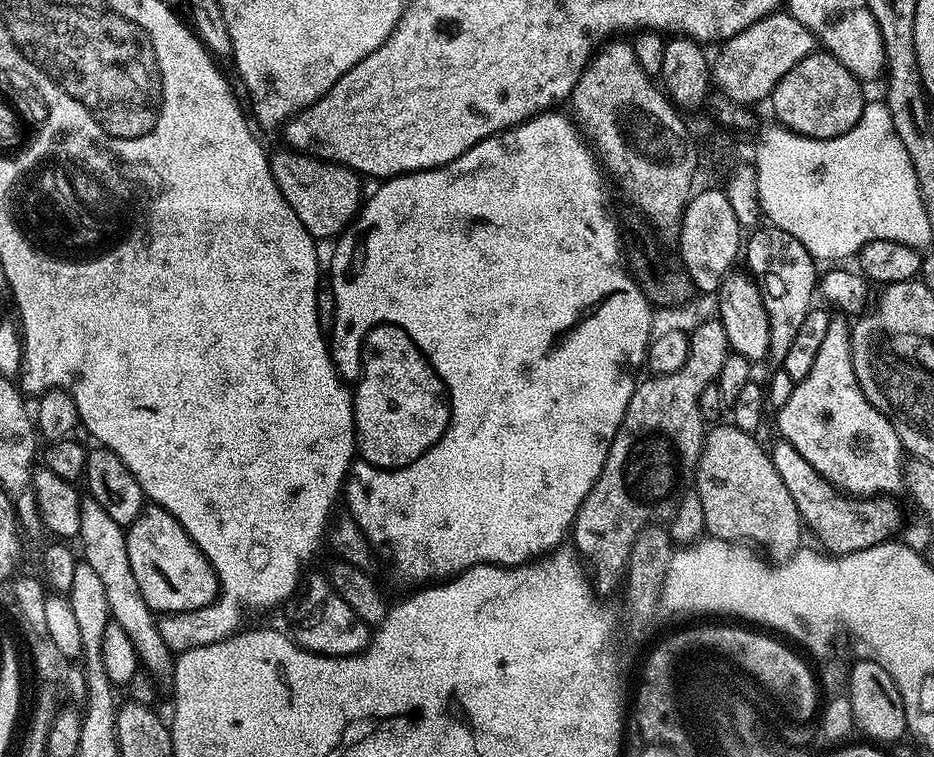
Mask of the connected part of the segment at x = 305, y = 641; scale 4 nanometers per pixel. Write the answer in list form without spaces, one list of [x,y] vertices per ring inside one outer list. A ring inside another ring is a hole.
[[[327,579],[312,580],[303,589],[302,595],[295,601],[296,609],[292,612],[290,635],[307,652],[316,652],[320,656],[359,656],[368,646],[370,628],[342,602]]]

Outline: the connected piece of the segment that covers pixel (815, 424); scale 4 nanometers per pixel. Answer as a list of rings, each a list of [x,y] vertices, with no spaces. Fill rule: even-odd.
[[[836,314],[831,317],[826,331],[826,338],[823,339],[822,346],[818,350],[814,366],[811,367],[806,378],[796,382],[794,394],[790,394],[786,406],[779,408],[775,416],[776,424],[780,427],[779,435],[783,439],[788,440],[790,446],[794,446],[794,450],[798,450],[798,454],[802,454],[802,458],[806,458],[806,462],[810,462],[810,466],[814,466],[814,470],[820,475],[821,481],[827,482],[833,489],[839,490],[852,498],[876,498],[881,494],[899,493],[905,487],[906,470],[898,470],[898,466],[896,466],[896,462],[906,462],[906,460],[896,460],[896,447],[901,444],[900,439],[894,430],[891,420],[887,416],[882,415],[868,401],[866,394],[862,394],[860,383],[854,374],[850,324],[843,315]],[[856,426],[860,430],[870,430],[870,442],[868,444],[872,444],[872,446],[868,446],[868,448],[880,450],[886,456],[886,458],[882,458],[882,464],[880,464],[882,470],[872,472],[874,476],[868,476],[870,478],[868,482],[864,482],[862,478],[870,472],[870,466],[868,466],[868,470],[854,470],[854,468],[856,468],[856,462],[858,462],[858,466],[870,464],[870,458],[874,458],[874,452],[868,452],[866,448],[854,452],[852,448],[850,450],[846,448],[846,438],[830,438],[834,434],[846,434],[848,428],[856,428]],[[888,474],[896,474],[896,482],[884,482],[884,480],[890,478]]]

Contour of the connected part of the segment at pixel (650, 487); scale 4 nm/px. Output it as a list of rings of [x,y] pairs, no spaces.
[[[716,318],[704,320],[696,329],[691,329],[688,345],[690,354],[682,370],[674,370],[674,374],[665,376],[652,376],[648,380],[641,379],[637,383],[630,398],[630,406],[602,466],[602,474],[594,482],[590,494],[586,494],[576,515],[576,523],[572,525],[570,536],[576,539],[575,551],[579,559],[586,563],[597,593],[615,590],[616,583],[619,580],[621,583],[625,575],[632,547],[640,533],[649,526],[660,526],[671,521],[682,498],[693,487],[706,435],[706,421],[700,412],[700,399],[703,391],[715,384],[722,370],[722,362],[726,362],[730,355],[730,349],[726,330]]]

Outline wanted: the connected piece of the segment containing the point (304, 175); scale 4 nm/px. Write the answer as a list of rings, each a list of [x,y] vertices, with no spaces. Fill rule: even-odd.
[[[295,150],[283,151],[273,151],[270,156],[274,182],[282,190],[282,198],[290,202],[294,214],[298,214],[298,222],[317,241],[323,242],[327,236],[339,237],[359,213],[365,199],[366,192],[360,189],[361,177],[341,164],[330,164]]]

